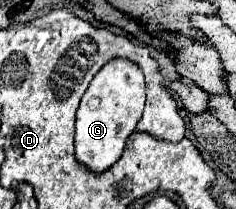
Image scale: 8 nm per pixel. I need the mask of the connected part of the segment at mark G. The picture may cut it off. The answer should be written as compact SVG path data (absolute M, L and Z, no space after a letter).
M109 61L91 81L77 109L75 131L75 157L93 173L103 173L119 161L127 137L135 131L145 105L145 79L141 69L127 61Z

